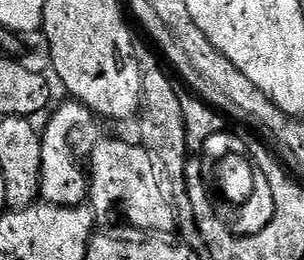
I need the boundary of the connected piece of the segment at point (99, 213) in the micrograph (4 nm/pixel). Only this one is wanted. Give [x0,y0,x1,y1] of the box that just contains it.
[86,139,178,233]

